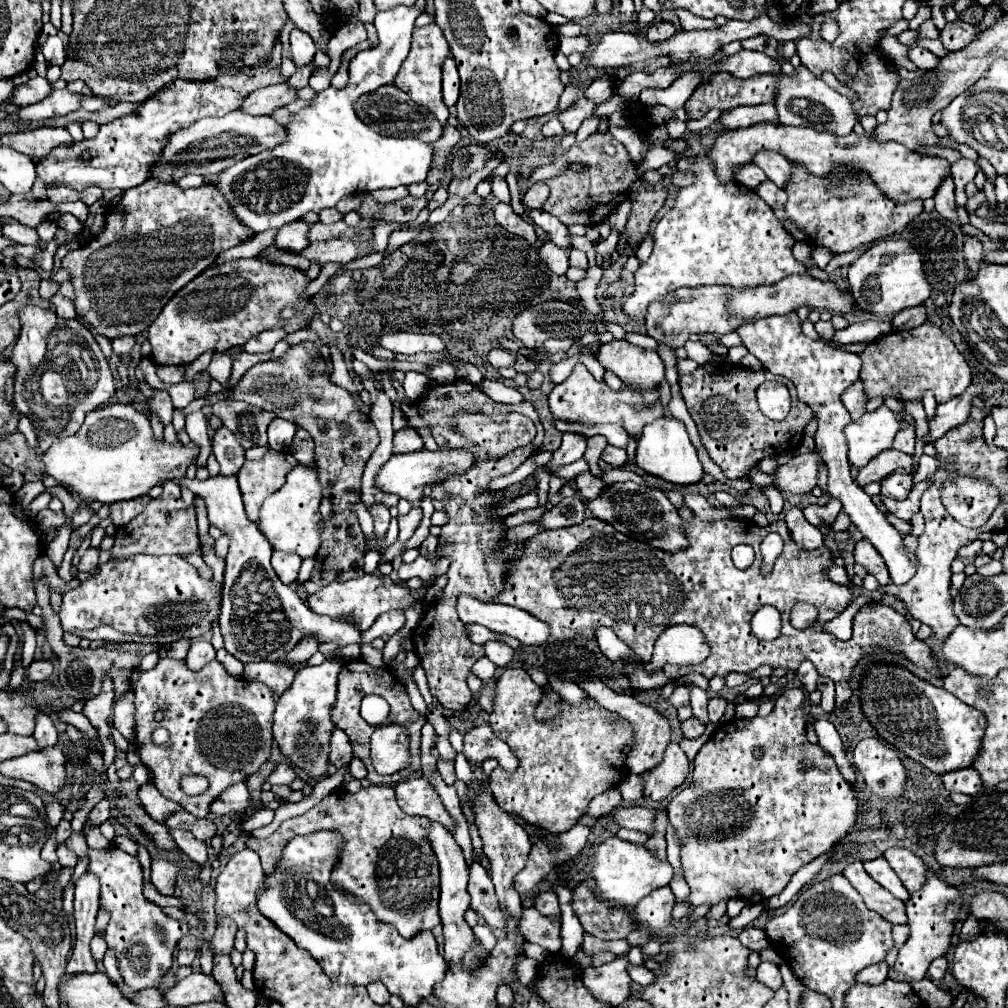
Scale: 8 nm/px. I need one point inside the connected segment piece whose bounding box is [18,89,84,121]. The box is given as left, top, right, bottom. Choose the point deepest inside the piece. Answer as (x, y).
(58, 103)

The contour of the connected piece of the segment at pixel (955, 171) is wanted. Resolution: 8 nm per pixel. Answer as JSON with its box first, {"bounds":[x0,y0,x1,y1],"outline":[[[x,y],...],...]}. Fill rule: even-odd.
{"bounds":[952,157,978,205],"outline":[[[960,157],[956,163],[952,163],[952,177],[954,183],[956,183],[956,203],[958,205],[964,205],[966,203],[964,185],[974,179],[976,171],[978,171],[976,163],[970,161],[970,159],[966,159],[966,157]]]}

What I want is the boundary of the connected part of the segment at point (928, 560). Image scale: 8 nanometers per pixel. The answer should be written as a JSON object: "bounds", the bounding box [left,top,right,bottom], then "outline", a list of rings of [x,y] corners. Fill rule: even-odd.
{"bounds":[881,481,982,639],"outline":[[[934,481],[922,495],[920,501],[920,509],[924,511],[924,533],[918,537],[918,547],[914,551],[914,555],[918,557],[918,571],[916,575],[904,583],[904,585],[896,586],[890,583],[886,586],[881,586],[882,593],[890,593],[896,595],[900,601],[904,601],[908,613],[916,619],[920,619],[922,623],[930,625],[932,631],[936,633],[938,639],[944,639],[956,625],[956,615],[952,611],[952,597],[950,597],[950,577],[952,577],[952,561],[958,555],[960,547],[970,545],[974,539],[980,537],[982,529],[968,529],[964,525],[960,525],[942,505],[942,497],[940,497],[940,487],[942,483]]]}

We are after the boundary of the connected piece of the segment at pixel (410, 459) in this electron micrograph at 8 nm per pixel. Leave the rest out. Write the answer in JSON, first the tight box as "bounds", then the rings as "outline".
{"bounds":[374,449,474,505],"outline":[[[422,449],[422,451],[416,451],[416,453],[396,453],[378,469],[378,473],[374,477],[374,485],[376,485],[376,489],[380,489],[384,493],[398,495],[400,499],[406,499],[406,501],[418,505],[424,485],[430,483],[436,477],[438,469],[444,469],[444,479],[446,479],[454,471],[468,469],[472,463],[474,463],[474,455],[470,451],[438,451],[438,453],[432,453],[428,449]]]}

